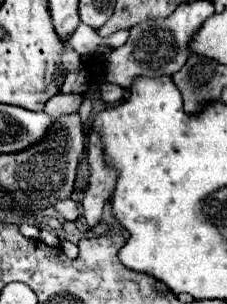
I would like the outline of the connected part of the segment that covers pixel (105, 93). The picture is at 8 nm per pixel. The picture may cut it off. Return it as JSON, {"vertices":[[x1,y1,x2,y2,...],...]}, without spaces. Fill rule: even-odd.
{"vertices":[[103,83,99,95,101,95,101,99,103,99,105,103,113,105,113,103,117,103,117,101,123,99,123,89,117,87,117,85,113,85,113,83]]}

